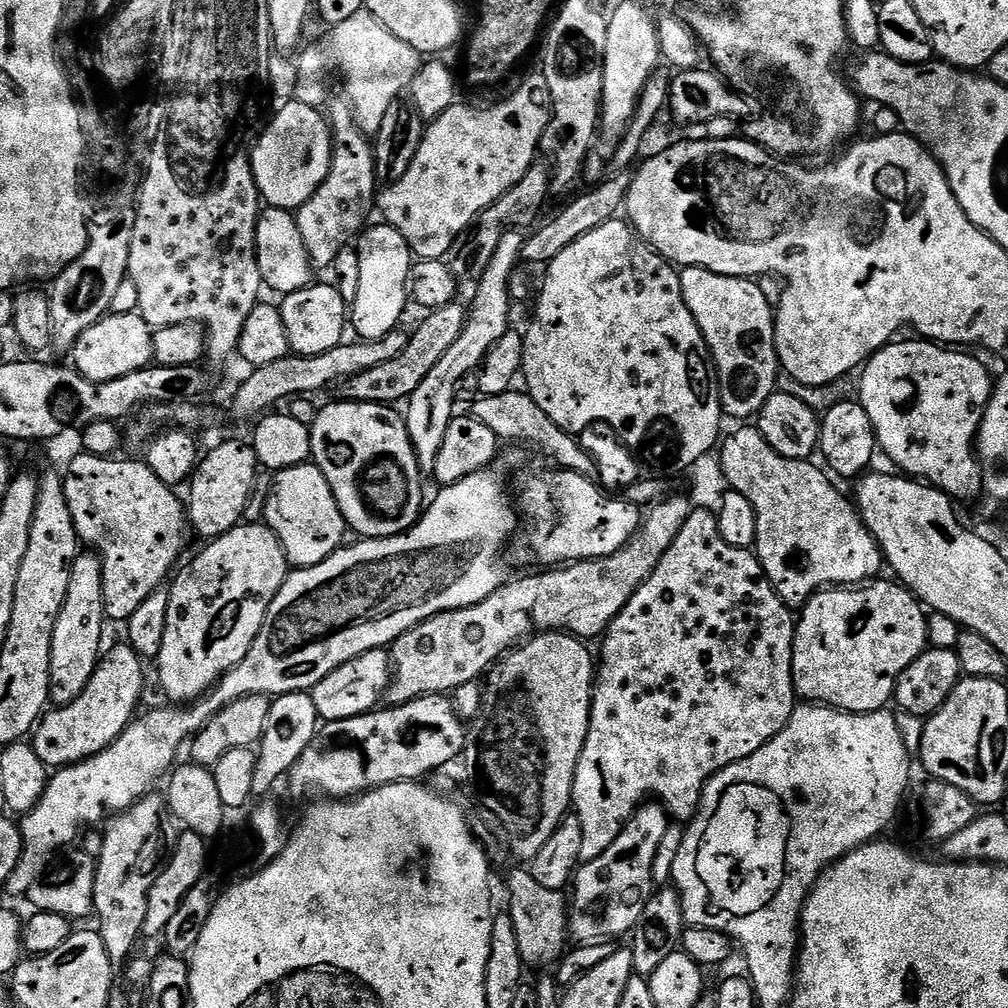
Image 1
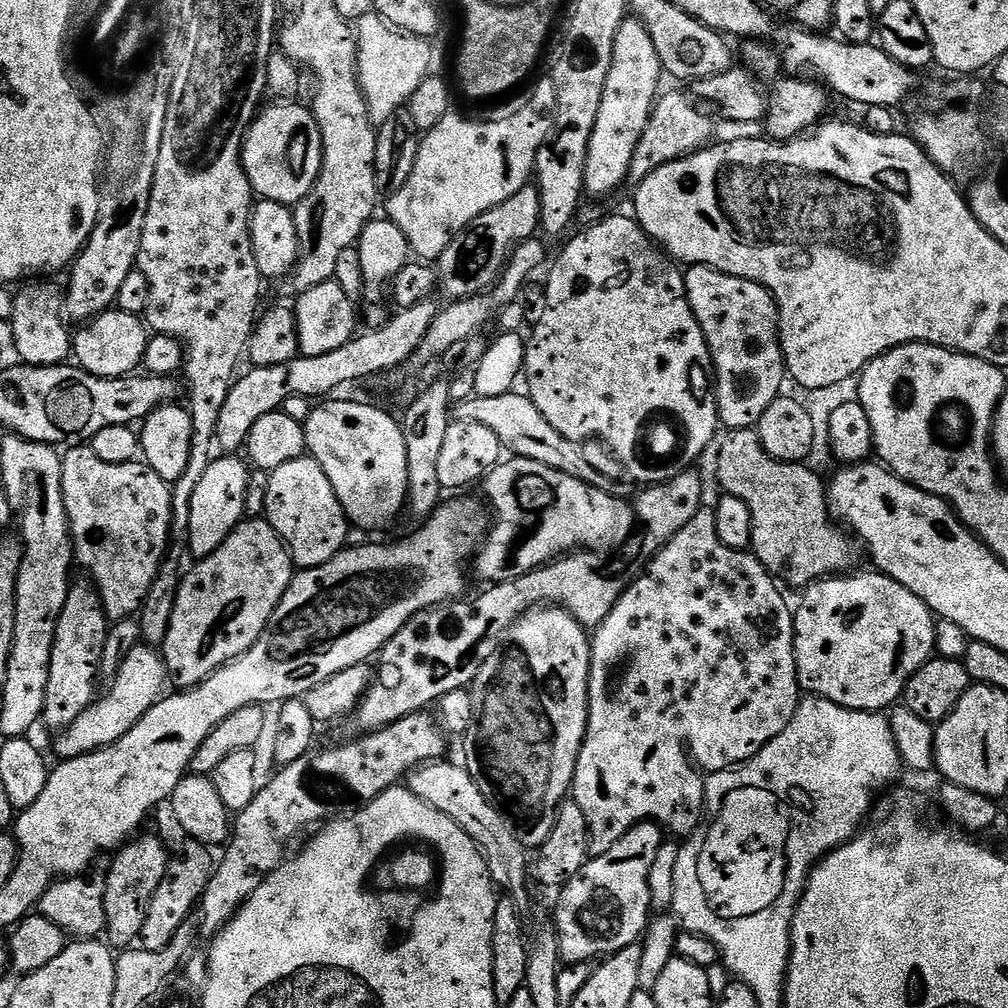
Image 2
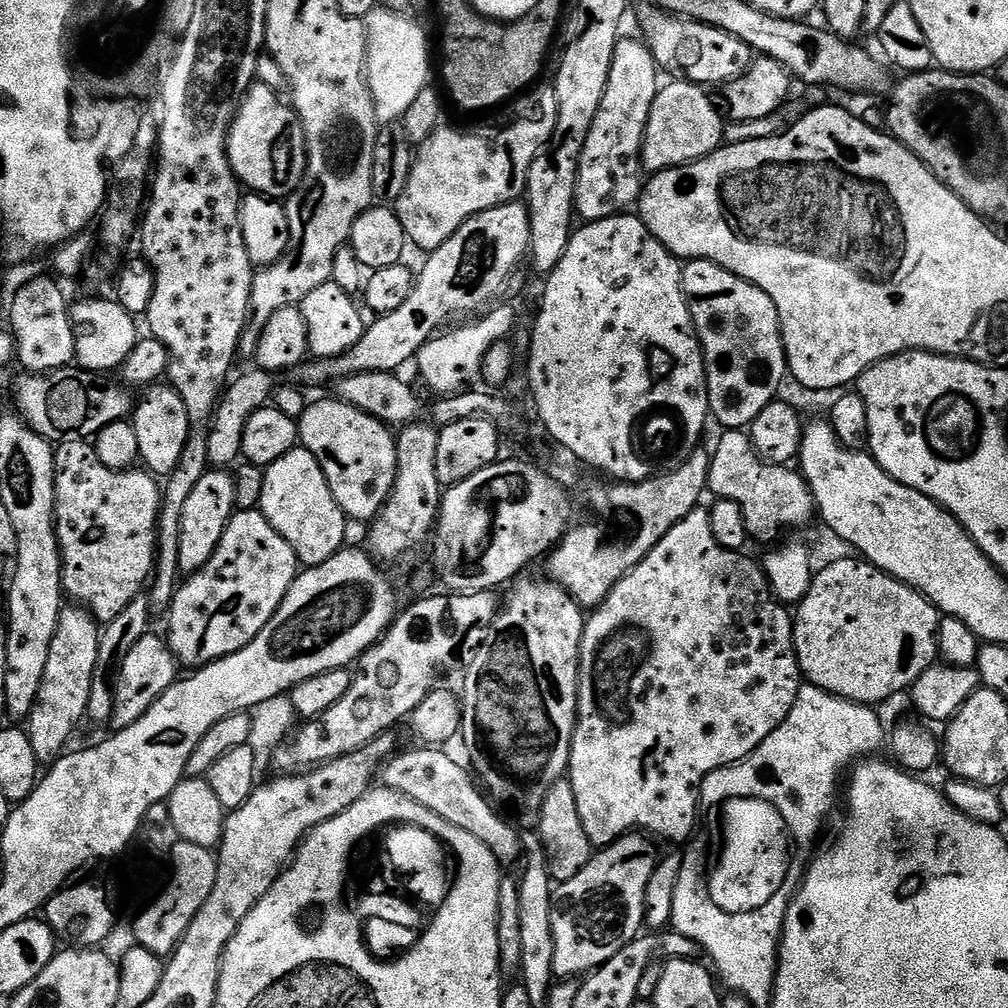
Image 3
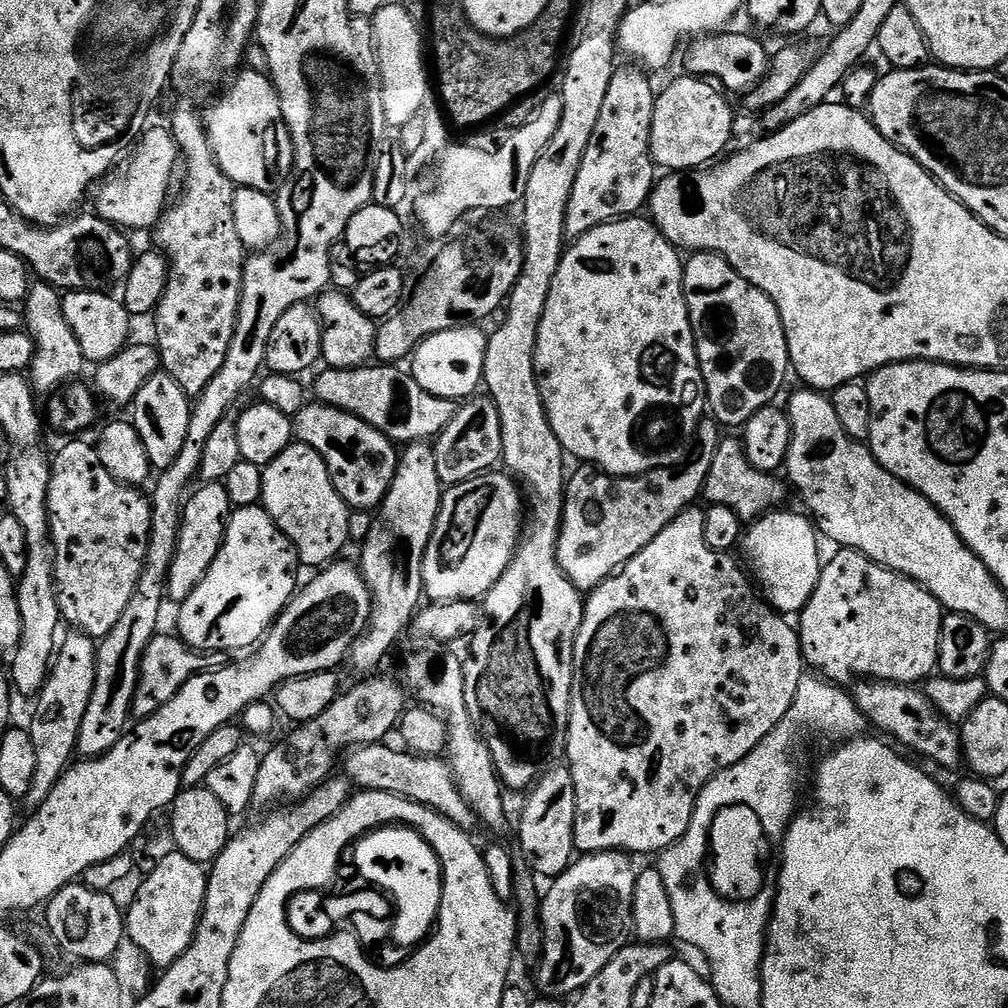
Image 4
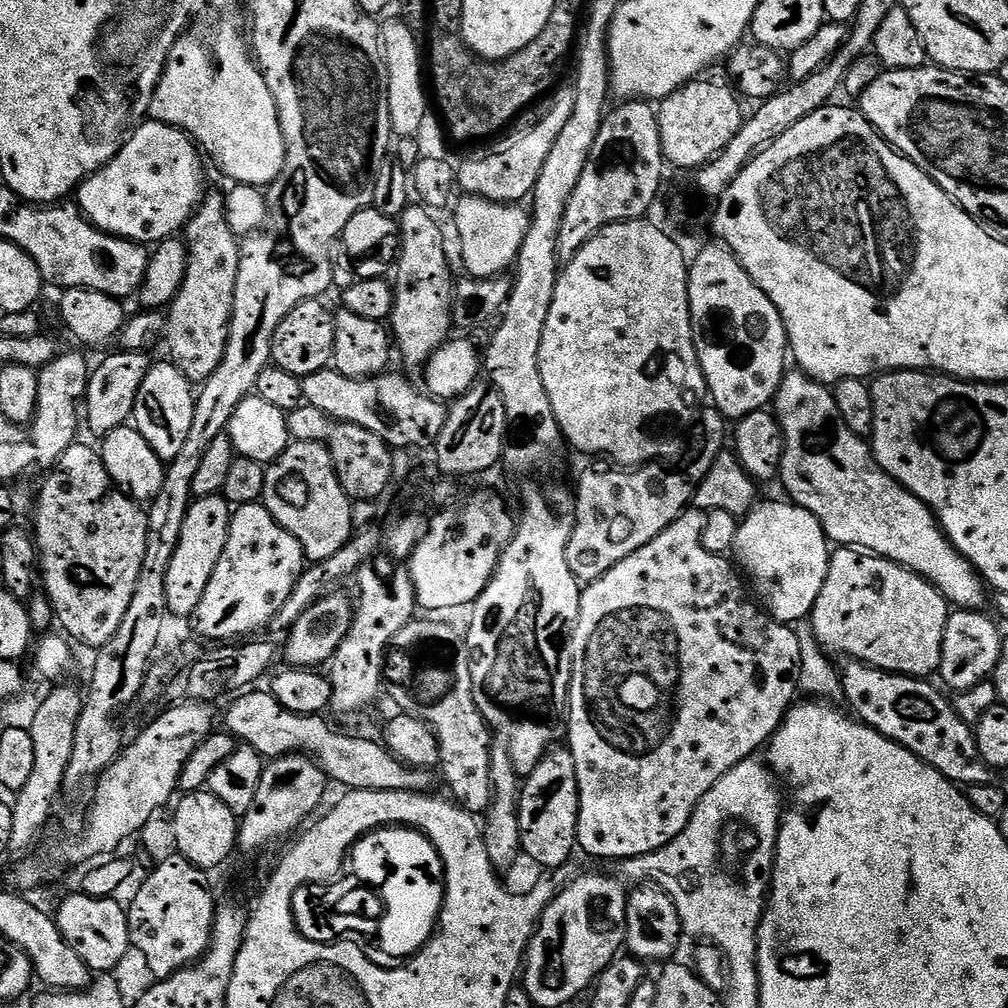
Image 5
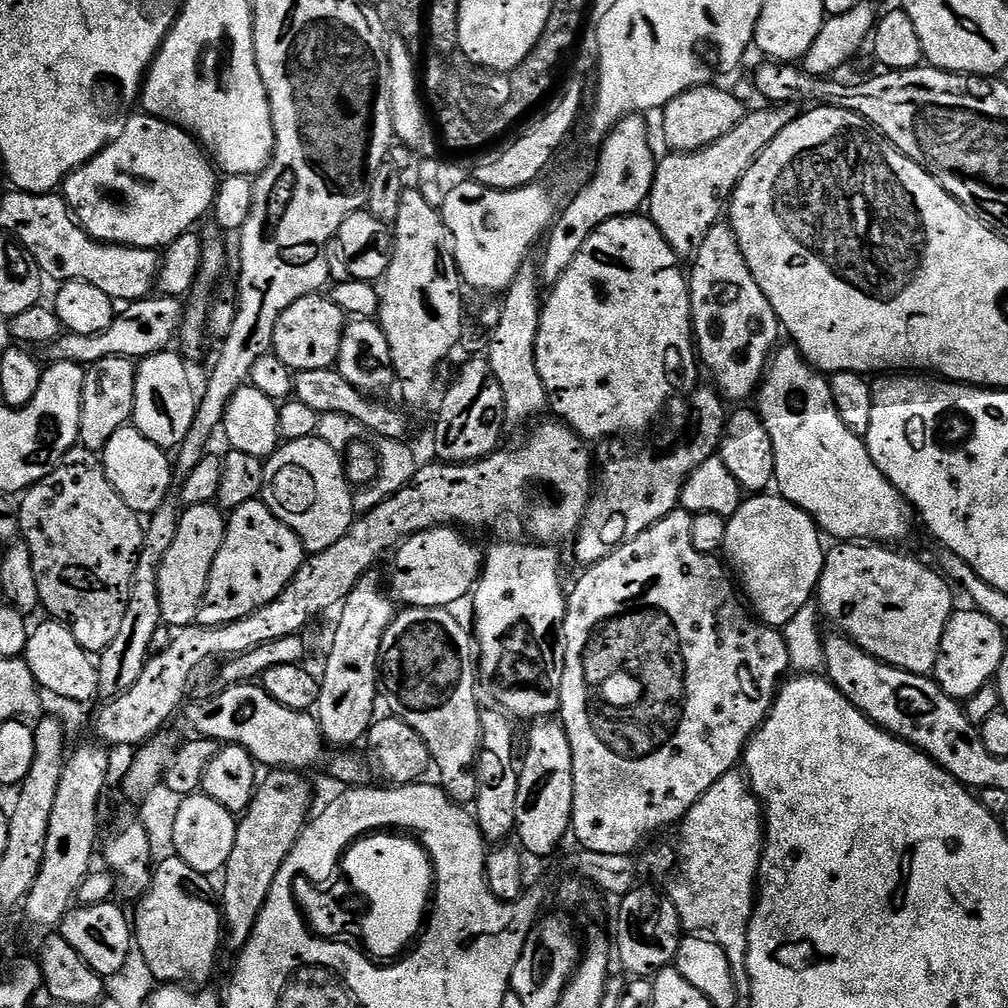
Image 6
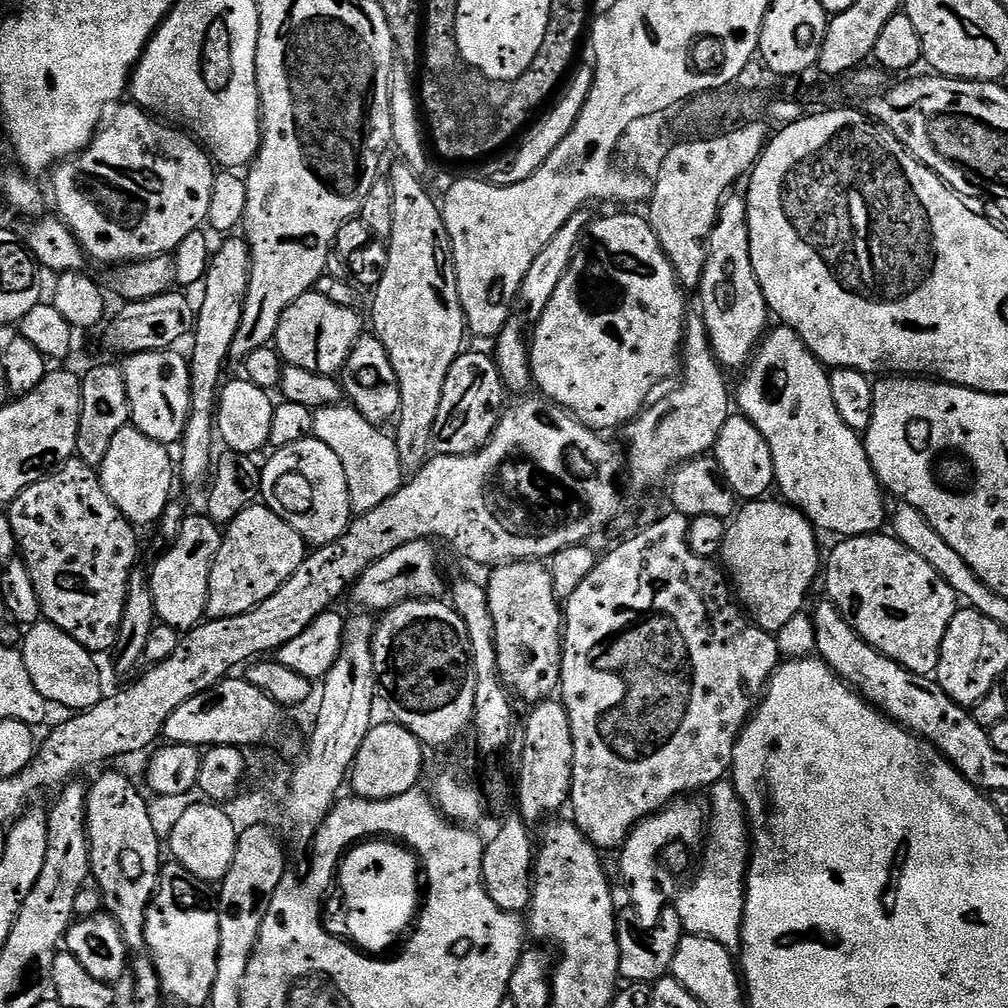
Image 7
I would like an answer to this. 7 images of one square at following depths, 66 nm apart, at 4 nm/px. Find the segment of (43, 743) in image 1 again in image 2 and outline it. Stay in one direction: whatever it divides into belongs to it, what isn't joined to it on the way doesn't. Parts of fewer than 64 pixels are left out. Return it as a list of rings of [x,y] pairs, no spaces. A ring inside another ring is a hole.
[[[143,642],[135,644],[128,657],[120,663],[116,675],[111,677],[109,684],[112,685],[105,692],[103,689],[99,699],[82,710],[82,714],[78,714],[78,718],[74,718],[74,722],[57,735],[60,737],[56,740],[55,759],[60,762],[73,760],[118,742],[118,738],[125,736],[165,695],[164,680],[166,684],[163,655]]]

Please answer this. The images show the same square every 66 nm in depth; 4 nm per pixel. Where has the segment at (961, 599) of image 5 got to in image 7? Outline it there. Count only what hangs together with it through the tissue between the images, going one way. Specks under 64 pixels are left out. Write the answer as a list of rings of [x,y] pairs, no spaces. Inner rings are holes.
[[[776,326],[765,335],[760,341],[753,357],[748,361],[748,367],[743,369],[740,385],[734,388],[734,404],[736,404],[741,413],[747,416],[749,422],[760,431],[762,438],[766,438],[766,442],[770,446],[770,454],[774,458],[774,474],[776,475],[775,487],[780,488],[779,495],[783,497],[787,503],[804,515],[821,533],[833,532],[836,538],[847,538],[849,536],[870,536],[881,531],[880,527],[886,524],[886,504],[882,499],[880,501],[881,485],[876,478],[876,472],[872,469],[872,463],[868,460],[868,455],[864,452],[863,439],[854,431],[850,430],[850,426],[846,426],[846,422],[842,422],[842,418],[838,418],[838,409],[834,406],[834,398],[830,395],[830,382],[828,381],[829,369],[821,364],[820,359],[804,345],[802,338],[798,338],[798,334],[793,328],[785,328]]]

